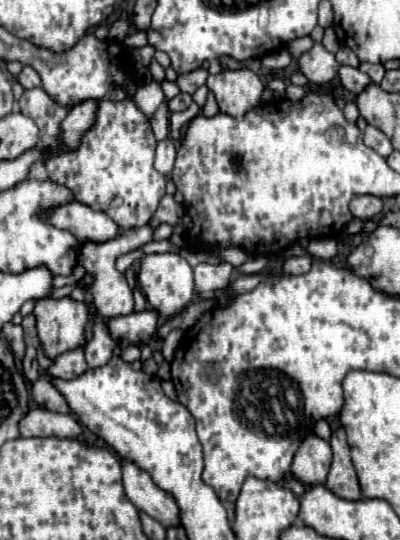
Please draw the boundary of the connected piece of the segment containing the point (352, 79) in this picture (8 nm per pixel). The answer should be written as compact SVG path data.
M341 66L339 78L341 78L341 84L353 94L361 94L371 84L371 78L365 72L351 68L351 66Z

